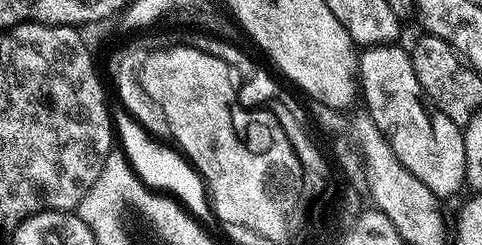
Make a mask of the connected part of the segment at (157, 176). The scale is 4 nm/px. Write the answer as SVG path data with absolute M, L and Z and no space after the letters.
M121 104L115 105L112 113L113 127L119 145L120 142L122 144L120 145L121 151L130 162L136 176L148 187L175 196L203 226L207 228L216 226L218 221L211 209L206 182L201 178L197 169L188 163L187 157L171 145L151 135Z

